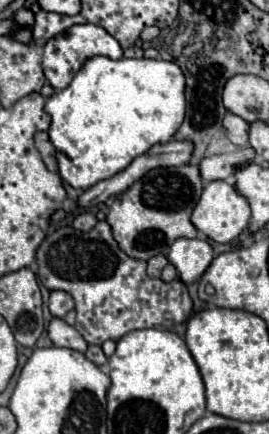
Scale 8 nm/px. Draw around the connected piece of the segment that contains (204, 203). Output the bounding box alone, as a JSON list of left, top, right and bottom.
[191,180,251,242]

